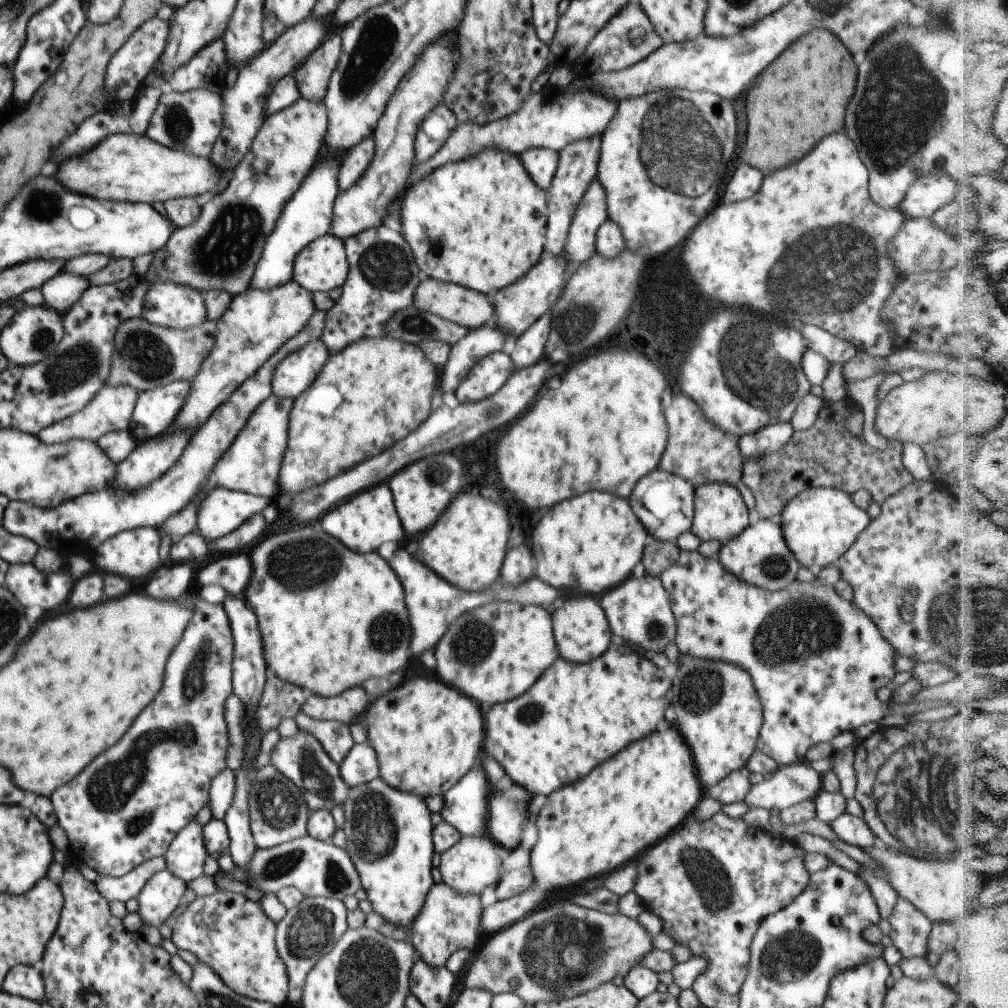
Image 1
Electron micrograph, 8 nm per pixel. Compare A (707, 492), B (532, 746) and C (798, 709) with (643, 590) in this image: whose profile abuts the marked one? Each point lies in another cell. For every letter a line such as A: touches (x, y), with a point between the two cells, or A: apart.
A: apart
B: touches (621, 642)
C: touches (670, 607)

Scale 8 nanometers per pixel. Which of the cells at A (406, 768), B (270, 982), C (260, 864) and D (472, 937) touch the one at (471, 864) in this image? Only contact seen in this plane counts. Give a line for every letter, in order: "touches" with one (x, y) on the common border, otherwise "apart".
A: apart
B: apart
C: apart
D: touches (459, 890)

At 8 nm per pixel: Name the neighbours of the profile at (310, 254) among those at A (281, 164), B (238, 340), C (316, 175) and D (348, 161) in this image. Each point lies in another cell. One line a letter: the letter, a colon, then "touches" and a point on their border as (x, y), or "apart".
A: apart
B: touches (301, 285)
C: touches (301, 250)
D: apart

